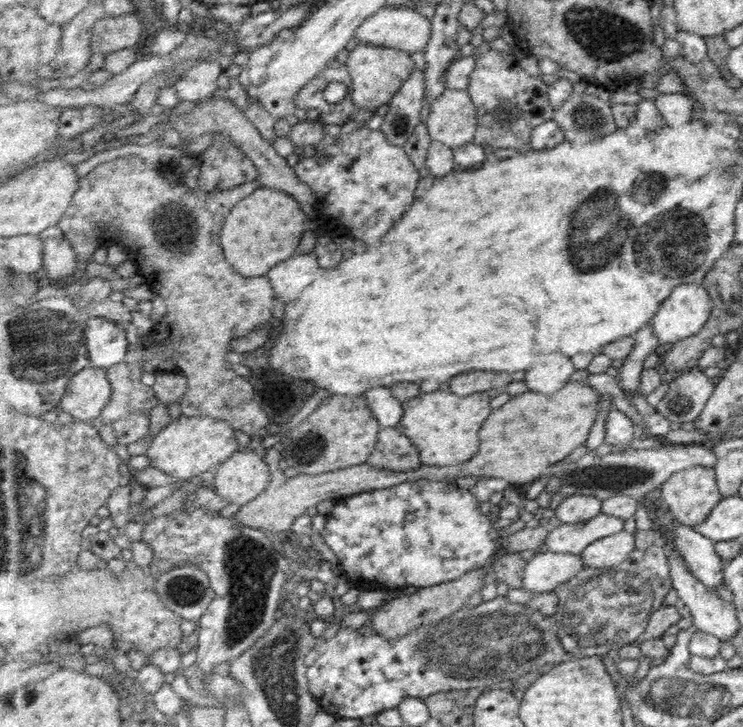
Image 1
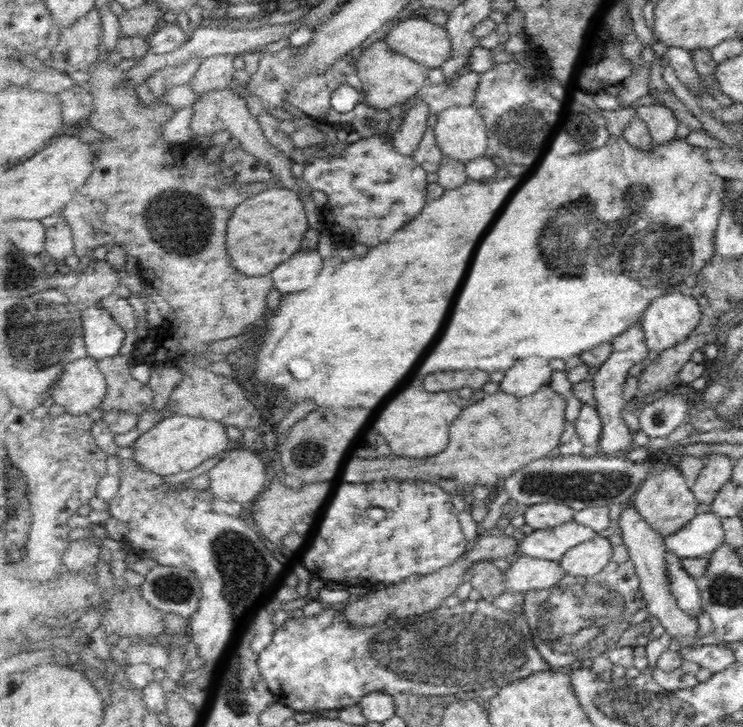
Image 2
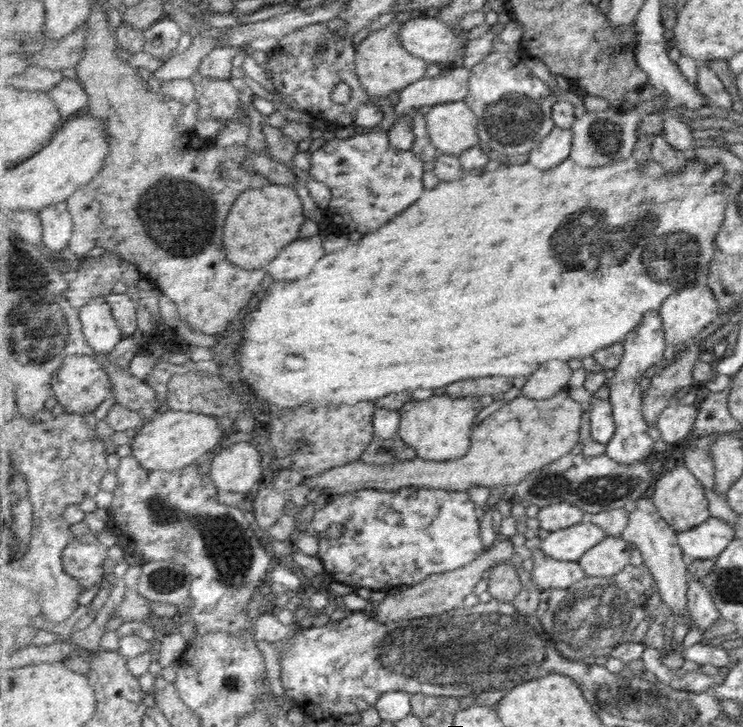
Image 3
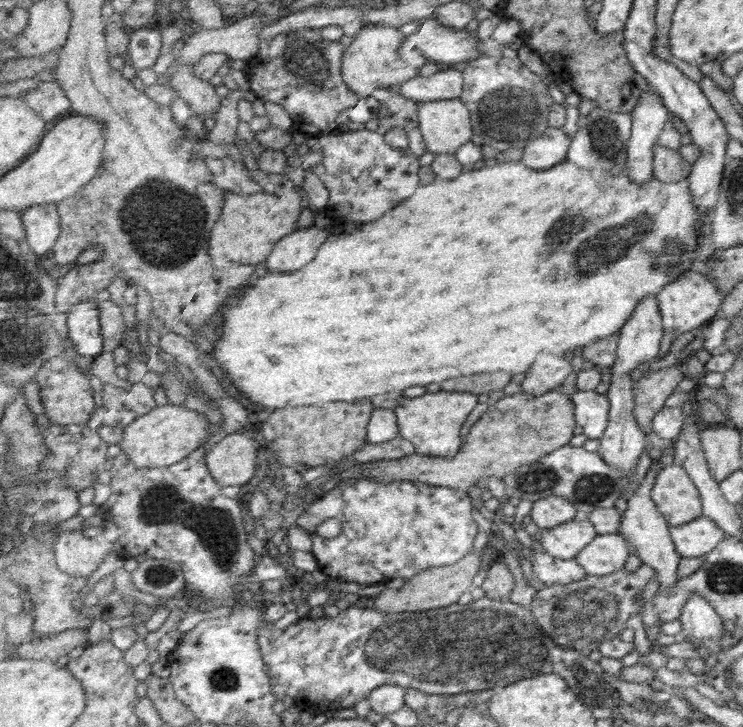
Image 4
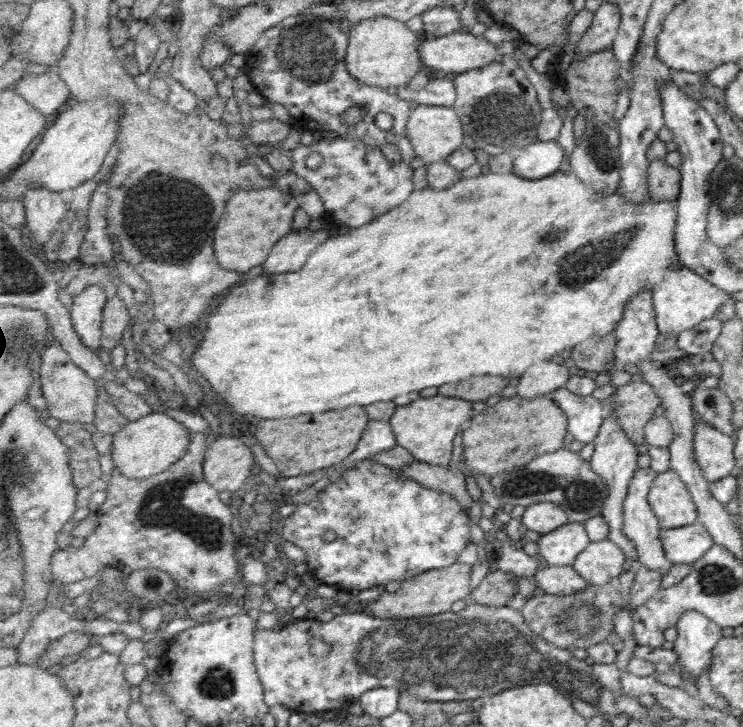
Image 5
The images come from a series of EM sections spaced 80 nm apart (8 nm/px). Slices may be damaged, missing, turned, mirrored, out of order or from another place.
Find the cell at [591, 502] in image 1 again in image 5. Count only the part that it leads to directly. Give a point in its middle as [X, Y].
[544, 518]

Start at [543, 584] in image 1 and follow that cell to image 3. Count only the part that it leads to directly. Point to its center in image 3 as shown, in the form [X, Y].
[548, 573]

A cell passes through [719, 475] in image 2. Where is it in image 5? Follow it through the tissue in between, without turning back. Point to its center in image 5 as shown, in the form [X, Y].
[716, 455]

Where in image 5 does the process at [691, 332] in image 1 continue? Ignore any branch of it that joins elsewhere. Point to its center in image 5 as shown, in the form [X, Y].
[683, 300]

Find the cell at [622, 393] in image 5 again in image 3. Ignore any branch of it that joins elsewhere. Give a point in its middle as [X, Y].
[666, 383]

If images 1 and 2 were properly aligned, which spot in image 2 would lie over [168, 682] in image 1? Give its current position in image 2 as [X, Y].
[158, 681]

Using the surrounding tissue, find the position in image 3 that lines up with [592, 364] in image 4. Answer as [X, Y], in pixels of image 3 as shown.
[595, 367]

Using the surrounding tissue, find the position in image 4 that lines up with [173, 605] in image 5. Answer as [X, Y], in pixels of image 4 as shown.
[178, 599]

